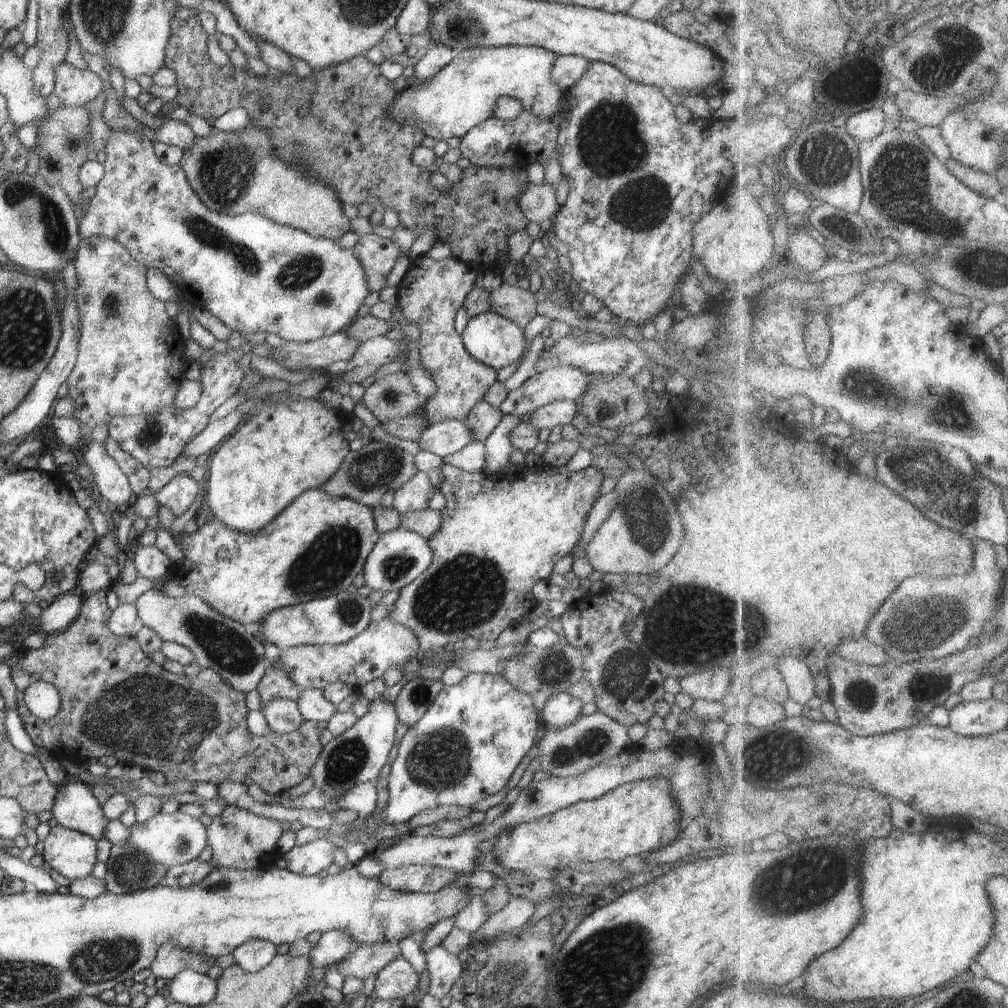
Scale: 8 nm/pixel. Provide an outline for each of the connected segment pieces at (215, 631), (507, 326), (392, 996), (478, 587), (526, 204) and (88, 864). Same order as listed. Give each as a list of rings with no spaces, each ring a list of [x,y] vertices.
[[[157,587],[144,592],[134,605],[141,626],[154,630],[163,642],[176,642],[189,648],[200,668],[213,670],[234,690],[248,694],[264,678],[268,662],[263,644],[254,636],[251,627],[218,614],[204,600],[195,596],[170,598]]]
[[[494,311],[482,312],[476,316],[470,317],[462,334],[462,342],[468,351],[476,360],[499,369],[518,362],[526,351],[526,340],[524,340],[524,331],[520,330],[511,320],[502,318]]]
[[[396,958],[375,974],[375,991],[379,999],[398,1000],[414,993],[419,980],[410,962]]]
[[[444,464],[441,467],[442,480],[439,482],[440,492],[446,499],[446,506],[440,510],[442,514],[442,526],[436,534],[432,534],[428,538],[428,546],[432,548],[434,552],[434,558],[432,558],[432,564],[430,568],[420,574],[418,578],[414,578],[412,582],[409,582],[403,588],[399,590],[399,598],[394,602],[392,610],[388,614],[388,618],[392,622],[398,622],[406,628],[410,628],[412,632],[417,636],[419,642],[419,649],[422,652],[426,650],[442,650],[442,640],[466,640],[468,638],[474,638],[476,640],[495,640],[508,628],[508,626],[514,626],[517,621],[525,615],[528,615],[538,604],[538,601],[532,596],[532,586],[540,580],[549,579],[551,572],[556,562],[561,558],[570,555],[570,552],[576,548],[576,544],[580,542],[582,534],[584,534],[584,524],[589,516],[591,508],[596,503],[596,496],[598,496],[598,490],[603,485],[605,480],[602,472],[594,467],[587,467],[579,471],[574,471],[568,474],[556,474],[552,472],[549,466],[532,467],[528,469],[528,472],[524,476],[516,474],[512,480],[508,478],[502,478],[499,474],[488,473],[486,470],[480,472],[466,472],[460,470],[455,466]]]
[[[528,181],[526,188],[518,196],[518,206],[529,222],[540,224],[543,220],[552,219],[560,210],[556,189],[542,184],[532,184]]]
[[[60,823],[52,827],[44,842],[43,859],[49,864],[51,869],[56,870],[70,878],[82,879],[92,874],[94,864],[96,864],[96,842],[92,836],[78,832],[76,830],[64,828]]]

